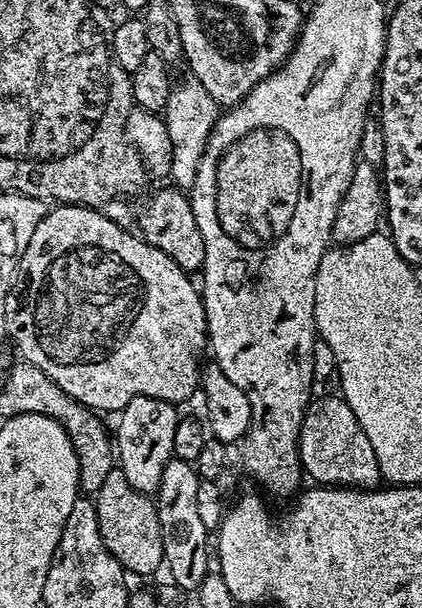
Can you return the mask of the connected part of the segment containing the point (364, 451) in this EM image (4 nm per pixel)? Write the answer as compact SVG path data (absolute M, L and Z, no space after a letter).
M316 396L305 411L299 436L299 461L303 472L323 487L374 489L381 481L377 455L349 403L342 396L334 396Z

